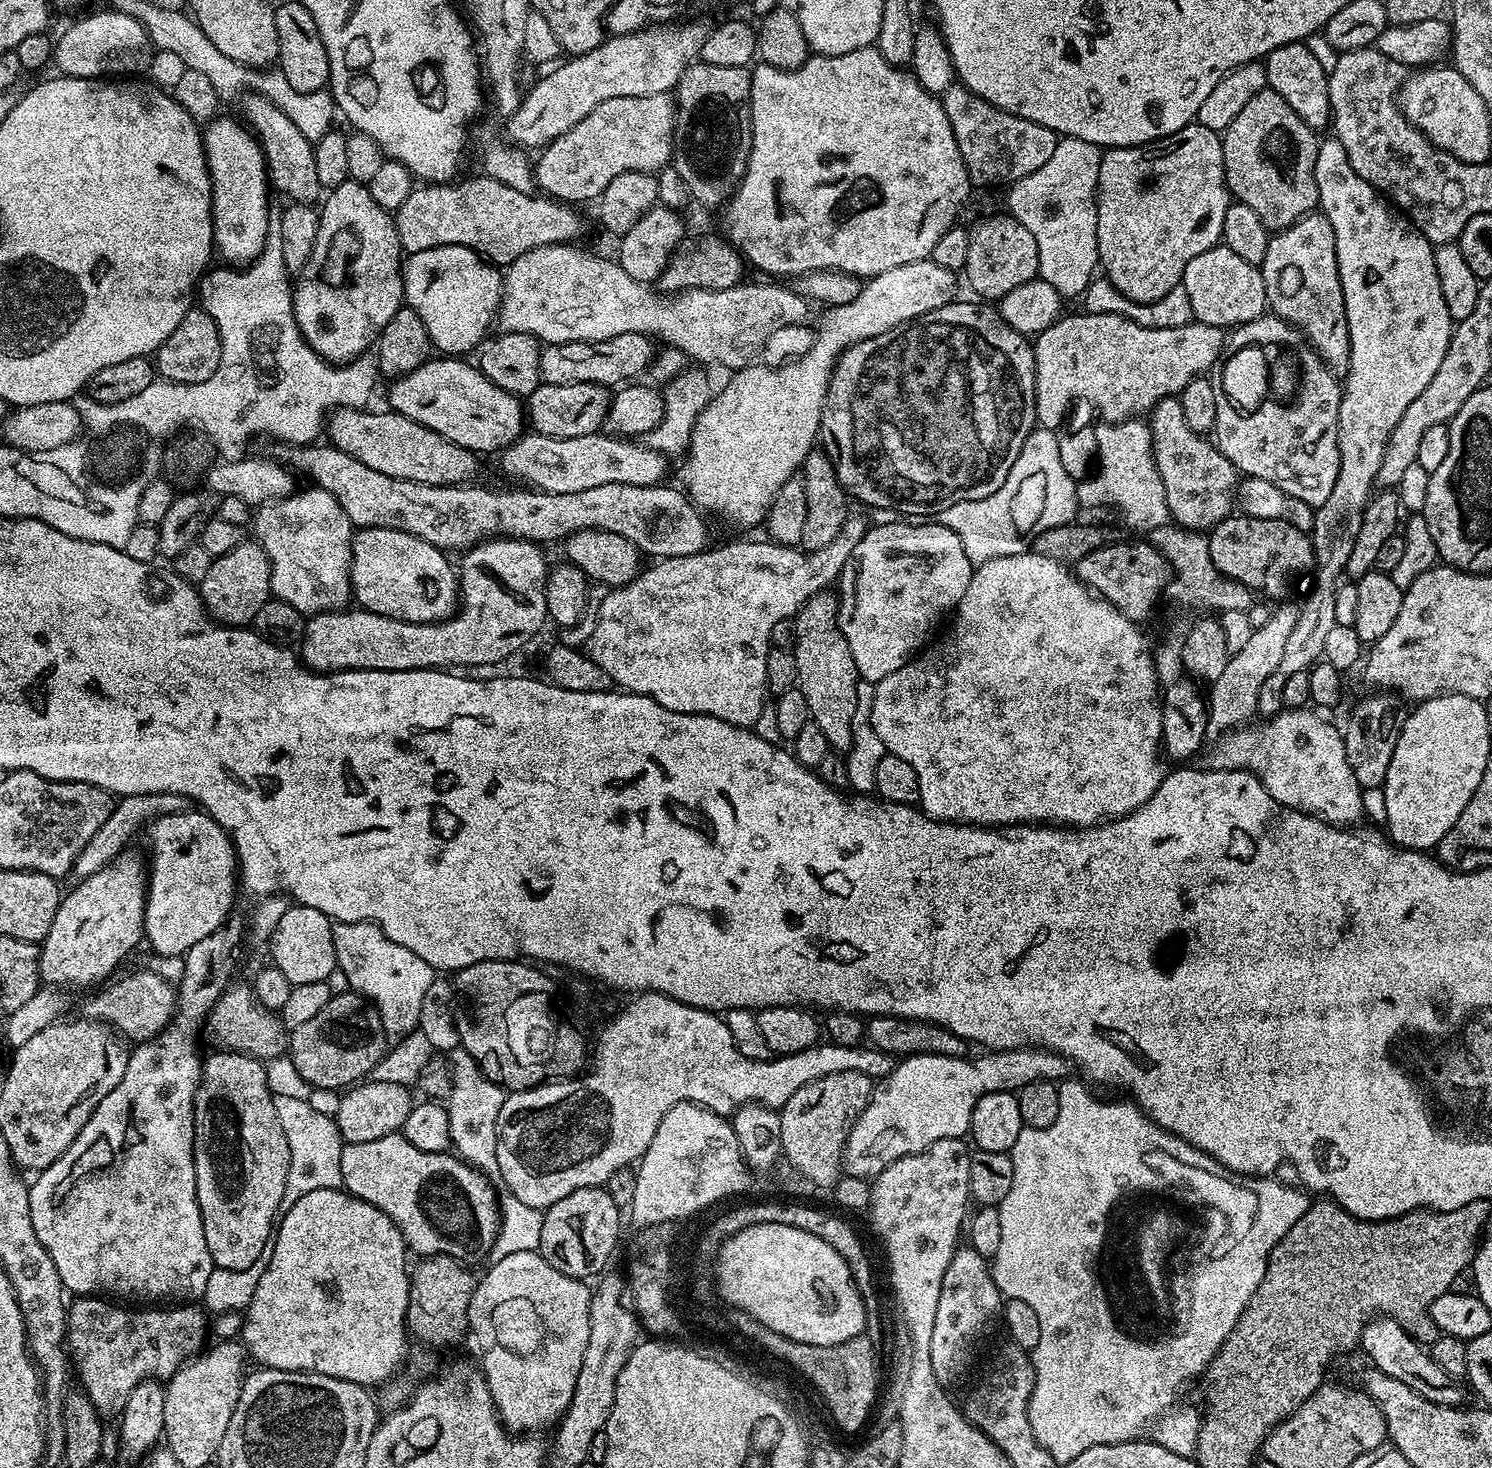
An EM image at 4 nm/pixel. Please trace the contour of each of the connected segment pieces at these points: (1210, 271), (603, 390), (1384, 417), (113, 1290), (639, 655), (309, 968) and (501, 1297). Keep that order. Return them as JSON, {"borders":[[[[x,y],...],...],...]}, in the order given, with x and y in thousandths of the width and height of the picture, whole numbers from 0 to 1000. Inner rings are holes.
{"borders":[[[[816,168],[808,170],[808,173],[803,173],[803,176],[798,176],[792,194],[804,220],[825,225],[829,221],[848,215],[850,204],[844,182],[830,176],[830,173],[824,169]]],[[[395,260],[363,262],[353,270],[353,286],[356,294],[369,298],[390,298],[402,294],[408,283],[409,267],[405,262]]],[[[885,95],[883,97],[881,121],[885,133],[884,144],[887,145],[891,154],[894,154],[897,187],[899,192],[902,219],[905,225],[905,247],[899,259],[897,282],[897,328],[894,328],[891,339],[889,339],[889,342],[886,342],[884,346],[879,349],[878,370],[882,396],[880,396],[874,412],[871,412],[867,430],[862,437],[862,443],[859,445],[859,451],[857,451],[857,456],[854,456],[851,462],[849,462],[845,471],[845,475],[853,474],[855,481],[860,480],[859,467],[862,467],[862,462],[865,462],[865,459],[868,458],[877,458],[879,453],[887,448],[889,435],[897,424],[895,397],[897,396],[898,392],[900,393],[903,389],[905,377],[908,375],[910,361],[913,361],[914,348],[920,337],[922,324],[926,317],[929,301],[932,296],[934,296],[934,292],[937,290],[940,282],[942,282],[942,277],[945,277],[945,274],[948,274],[948,271],[950,271],[950,268],[953,268],[953,266],[958,263],[958,257],[964,255],[964,249],[966,249],[966,244],[969,244],[975,223],[972,211],[969,211],[969,203],[966,203],[964,181],[961,181],[961,167],[949,156],[949,153],[940,144],[934,141],[921,127],[918,127],[918,124],[910,121],[908,113],[905,113],[902,99],[899,99],[898,95]]],[[[153,625],[147,630],[146,634],[143,634],[140,636],[138,640],[135,642],[133,642],[130,644],[127,644],[127,647],[124,649],[122,652],[122,656],[123,656],[123,666],[121,666],[121,670],[119,668],[119,678],[118,679],[118,689],[115,692],[115,697],[111,698],[109,703],[107,703],[102,708],[97,708],[92,710],[90,713],[86,717],[86,723],[84,723],[82,728],[80,731],[80,736],[78,738],[74,742],[74,743],[70,745],[68,751],[66,751],[66,753],[60,759],[60,762],[58,764],[58,767],[55,767],[55,770],[52,772],[52,775],[50,775],[50,778],[47,778],[47,781],[37,792],[34,793],[33,796],[29,796],[26,799],[27,801],[24,804],[21,804],[19,813],[20,813],[20,832],[23,832],[23,841],[25,843],[25,846],[28,846],[28,849],[31,849],[31,854],[34,854],[34,857],[36,857],[36,862],[39,862],[39,871],[42,871],[44,878],[46,881],[50,881],[51,883],[64,883],[65,881],[69,881],[72,884],[80,884],[78,883],[100,883],[100,886],[102,887],[129,887],[132,884],[136,884],[137,879],[138,879],[138,873],[140,872],[141,868],[143,865],[142,855],[141,854],[141,849],[138,849],[138,841],[137,840],[137,836],[135,835],[135,827],[134,826],[134,822],[133,822],[133,816],[131,815],[131,803],[130,802],[130,753],[129,753],[131,750],[131,743],[134,739],[134,728],[135,727],[135,716],[134,717],[134,703],[137,702],[138,696],[139,694],[140,689],[142,689],[142,686],[145,684],[146,680],[150,674],[153,672],[154,668],[156,667],[155,661],[158,659],[158,645],[161,642],[165,640],[165,629],[158,625]]],[[[569,351],[562,366],[546,376],[511,366],[493,368],[468,377],[440,381],[438,387],[432,386],[422,398],[411,401],[404,407],[398,431],[393,438],[393,446],[409,459],[411,467],[435,474],[446,484],[473,486],[484,489],[493,496],[504,496],[513,480],[512,474],[515,473],[513,448],[517,430],[525,422],[530,423],[546,403],[557,401],[562,396],[572,372],[582,363],[583,357],[579,354]]],[[[196,615],[192,620],[192,623],[186,625],[186,631],[181,641],[182,656],[186,661],[189,661],[189,663],[192,663],[192,666],[196,671],[220,668],[222,662],[226,661],[225,638],[223,627],[221,627],[218,623],[216,623],[216,620]]],[[[361,852],[339,854],[339,857],[332,859],[329,862],[330,864],[324,870],[322,871],[322,869],[318,873],[317,884],[315,884],[314,890],[314,904],[315,910],[319,912],[319,916],[322,918],[322,922],[324,923],[324,929],[323,928],[324,939],[327,941],[330,954],[332,956],[332,963],[335,964],[335,967],[338,969],[338,973],[343,977],[359,977],[363,975],[361,973],[369,972],[368,973],[369,973],[377,965],[378,961],[382,958],[382,955],[385,952],[385,944],[387,944],[387,936],[390,933],[390,928],[393,925],[393,914],[395,914],[397,880],[391,871],[380,870],[379,868],[375,867],[369,860],[364,858]]]]}

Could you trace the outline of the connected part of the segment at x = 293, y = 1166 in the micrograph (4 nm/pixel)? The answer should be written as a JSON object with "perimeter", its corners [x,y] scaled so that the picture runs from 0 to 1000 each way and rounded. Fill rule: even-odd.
{"perimeter":[[[183,746],[184,759],[186,759],[186,764],[189,764],[189,772],[192,772],[192,778],[194,781],[194,800],[192,800],[192,813],[189,813],[188,826],[191,826],[202,816],[202,813],[208,813],[208,811],[218,811],[228,809],[229,807],[229,783],[231,777],[228,775],[228,768],[225,762],[217,757],[214,757],[209,752],[200,749],[198,747]]]}

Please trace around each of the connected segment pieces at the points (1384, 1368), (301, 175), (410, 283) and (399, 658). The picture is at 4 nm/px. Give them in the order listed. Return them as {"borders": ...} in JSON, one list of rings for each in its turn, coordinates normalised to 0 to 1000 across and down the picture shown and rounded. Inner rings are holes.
{"borders":[[[[923,898],[917,900],[914,903],[914,907],[912,909],[911,918],[914,918],[916,923],[920,926],[919,931],[923,935],[929,936],[932,939],[937,939],[945,947],[953,950],[962,956],[973,956],[979,958],[982,956],[981,946],[979,941],[975,937],[969,936],[964,928],[961,928],[959,920],[952,916],[944,905],[932,898]]],[[[171,61],[164,62],[160,66],[160,70],[161,70],[162,74],[164,76],[164,80],[166,81],[165,82],[166,85],[168,87],[168,89],[174,97],[175,102],[177,104],[182,127],[184,130],[186,128],[189,133],[194,134],[194,136],[193,136],[198,138],[199,140],[211,140],[215,136],[216,129],[210,114],[210,98],[208,95],[206,96],[207,91],[204,88],[197,86],[195,80],[181,66],[176,65],[175,63]]],[[[291,168],[291,170],[283,170],[282,172],[277,172],[270,178],[269,187],[271,189],[271,207],[277,211],[277,214],[280,214],[280,217],[283,217],[283,222],[286,222],[286,228],[290,232],[290,238],[293,240],[297,241],[300,244],[308,244],[317,237],[321,238],[325,234],[326,230],[328,228],[327,223],[330,223],[331,219],[333,217],[335,212],[335,203],[338,201],[338,192],[336,185],[333,181],[328,178],[322,172],[312,168]]],[[[322,368],[310,377],[311,382],[307,384],[307,413],[300,422],[294,422],[292,425],[278,425],[245,417],[241,413],[213,417],[204,424],[204,433],[200,439],[200,446],[210,458],[231,458],[233,455],[265,458],[278,455],[298,456],[303,454],[300,452],[332,452],[345,446],[351,439],[355,438],[367,422],[366,396],[369,384],[365,379],[365,375],[362,371],[355,368]]]]}

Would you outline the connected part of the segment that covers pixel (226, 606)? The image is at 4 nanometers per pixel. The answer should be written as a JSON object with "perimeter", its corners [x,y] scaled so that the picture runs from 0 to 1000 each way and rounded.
{"perimeter":[[[165,366],[157,372],[157,375],[144,379],[138,394],[133,399],[133,403],[143,422],[156,426],[168,426],[170,418],[173,418],[182,406],[181,383],[177,373],[171,367]]]}

